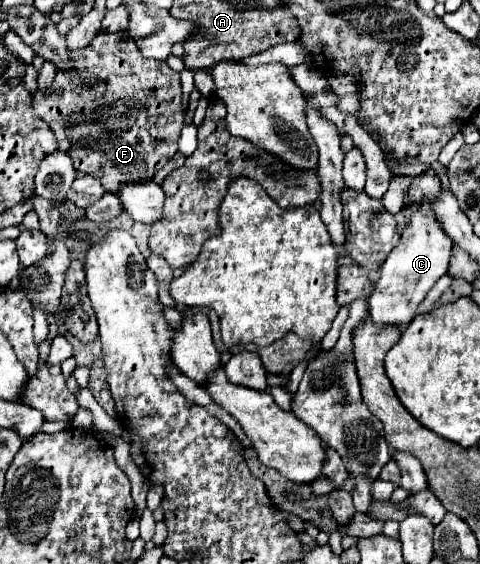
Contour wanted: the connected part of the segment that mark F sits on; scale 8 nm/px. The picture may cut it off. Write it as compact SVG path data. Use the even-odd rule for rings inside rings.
M100 33L98 45L88 45L84 49L70 51L70 63L70 71L56 71L56 77L48 91L38 89L32 95L32 113L36 117L42 117L50 125L50 129L56 133L58 147L72 157L76 171L98 177L106 191L118 193L118 187L122 183L152 179L154 173L164 167L178 149L178 137L184 119L180 109L180 75L172 71L164 61L146 59L138 51L134 39L124 37L122 33ZM84 77L98 77L106 87L104 95L98 97L90 83L82 83Z

